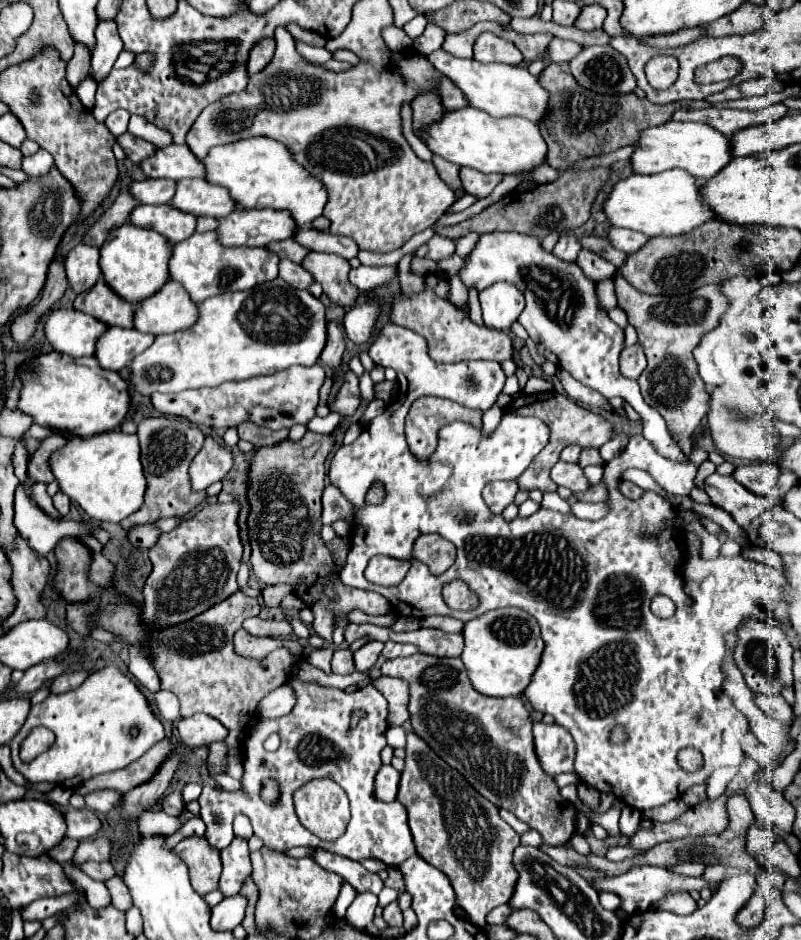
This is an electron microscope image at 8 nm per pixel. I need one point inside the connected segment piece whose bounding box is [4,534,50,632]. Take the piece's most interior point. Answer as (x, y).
(31, 571)

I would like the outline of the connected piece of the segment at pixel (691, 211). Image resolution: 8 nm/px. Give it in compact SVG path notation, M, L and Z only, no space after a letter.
M680 168L650 176L632 174L630 178L620 180L608 194L608 200L604 202L604 212L612 226L638 230L646 236L688 234L706 220L714 218L710 206L704 204L698 180Z

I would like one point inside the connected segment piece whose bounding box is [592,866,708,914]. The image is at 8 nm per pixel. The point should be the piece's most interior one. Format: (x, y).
(641, 886)

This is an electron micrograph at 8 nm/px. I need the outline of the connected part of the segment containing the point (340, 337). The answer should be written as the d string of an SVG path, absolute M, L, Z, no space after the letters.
M330 322L328 324L328 342L326 342L326 348L320 356L320 362L330 366L334 372L340 368L342 364L342 354L344 354L344 332L342 332L342 326Z

